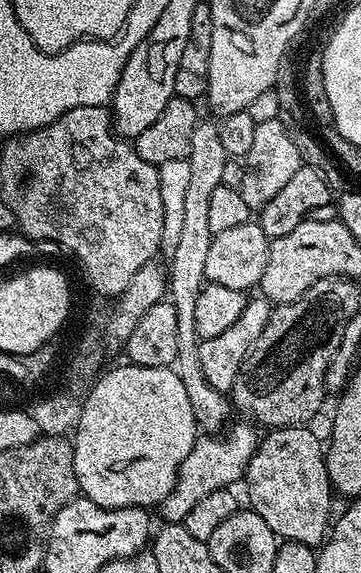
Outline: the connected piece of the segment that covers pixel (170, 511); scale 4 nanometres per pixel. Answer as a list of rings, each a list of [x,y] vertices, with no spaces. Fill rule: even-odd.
[[[232,422],[226,430],[214,437],[196,439],[193,449],[189,449],[189,457],[185,457],[181,465],[174,489],[169,493],[169,497],[165,497],[163,503],[158,504],[157,511],[163,514],[164,524],[182,523],[185,513],[189,513],[189,509],[193,509],[197,501],[202,501],[208,493],[217,489],[234,488],[235,482],[238,479],[240,482],[246,476],[247,466],[259,447],[261,435],[250,422],[239,422],[243,423]]]

